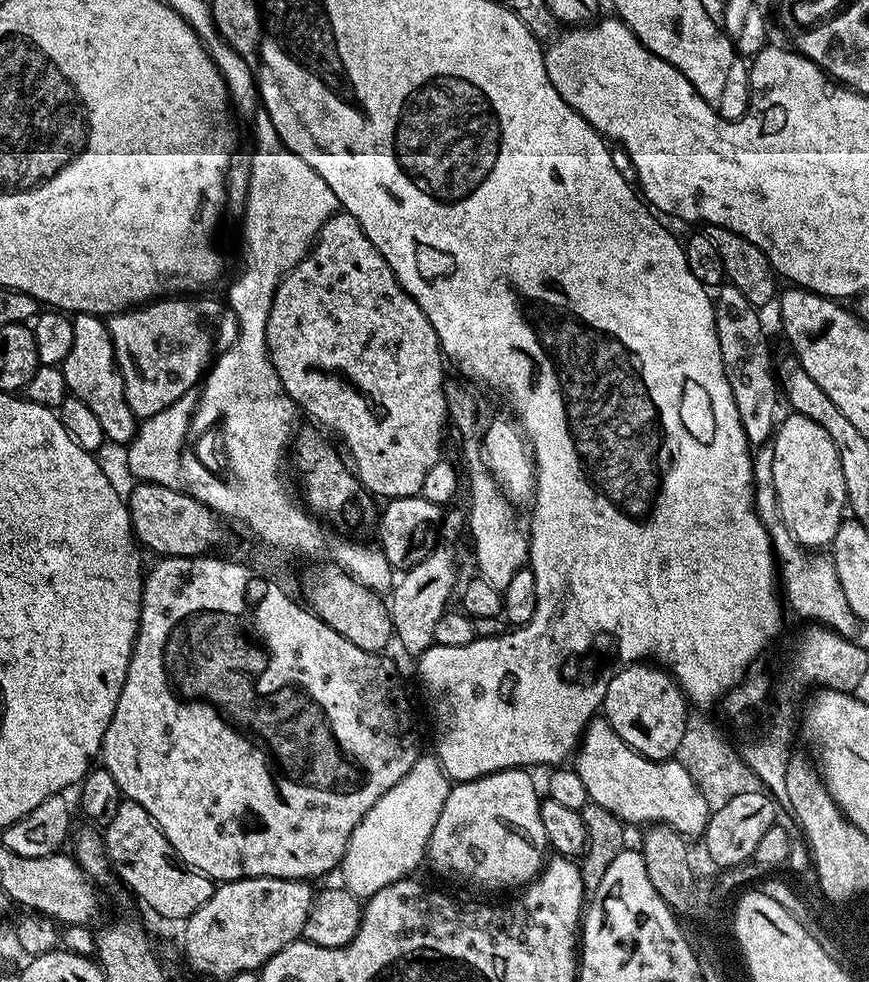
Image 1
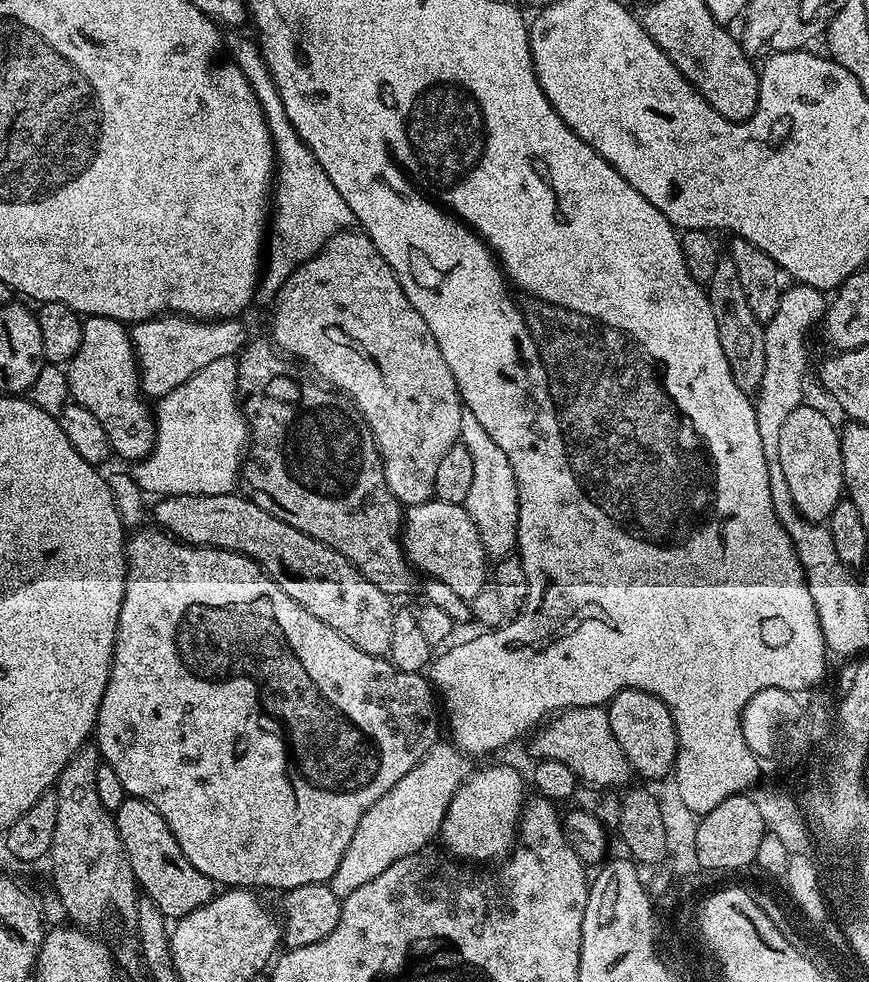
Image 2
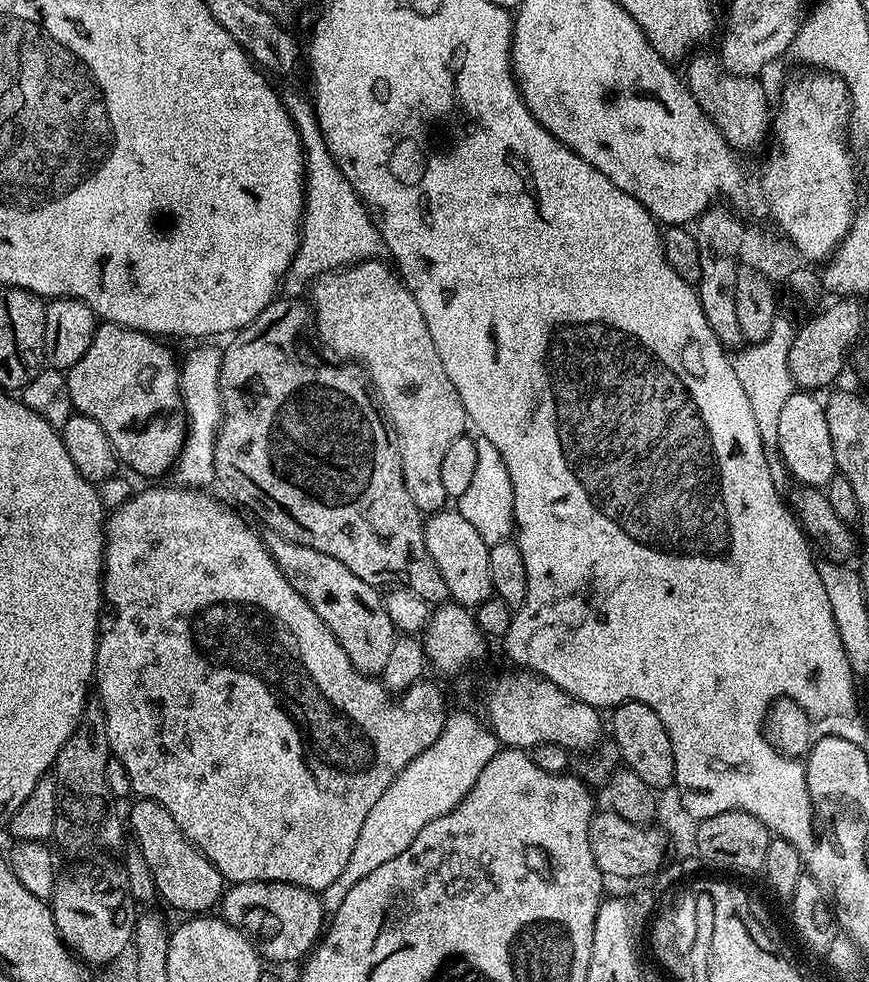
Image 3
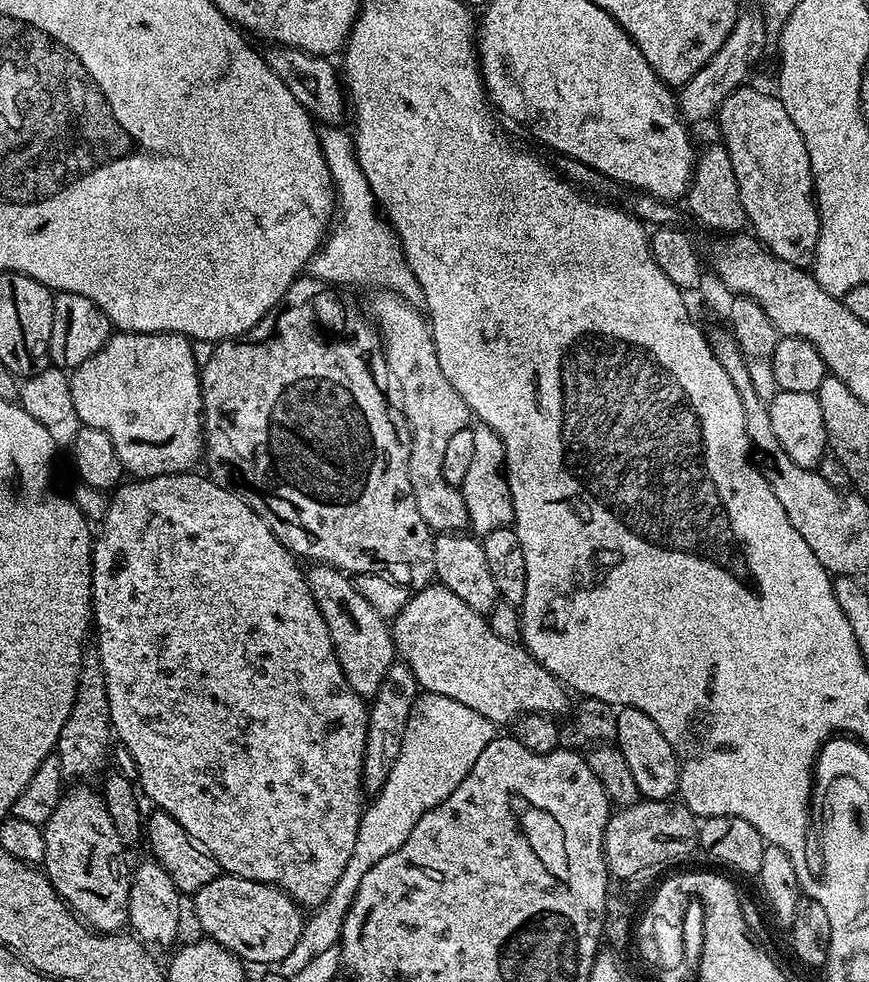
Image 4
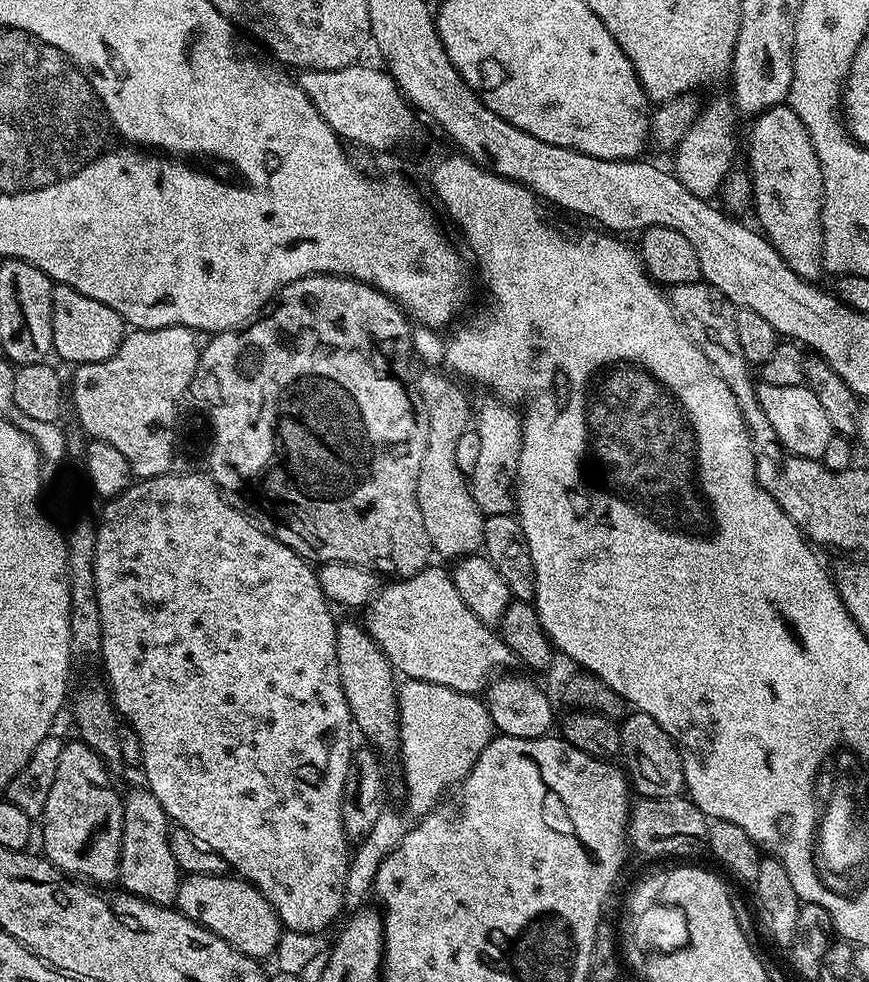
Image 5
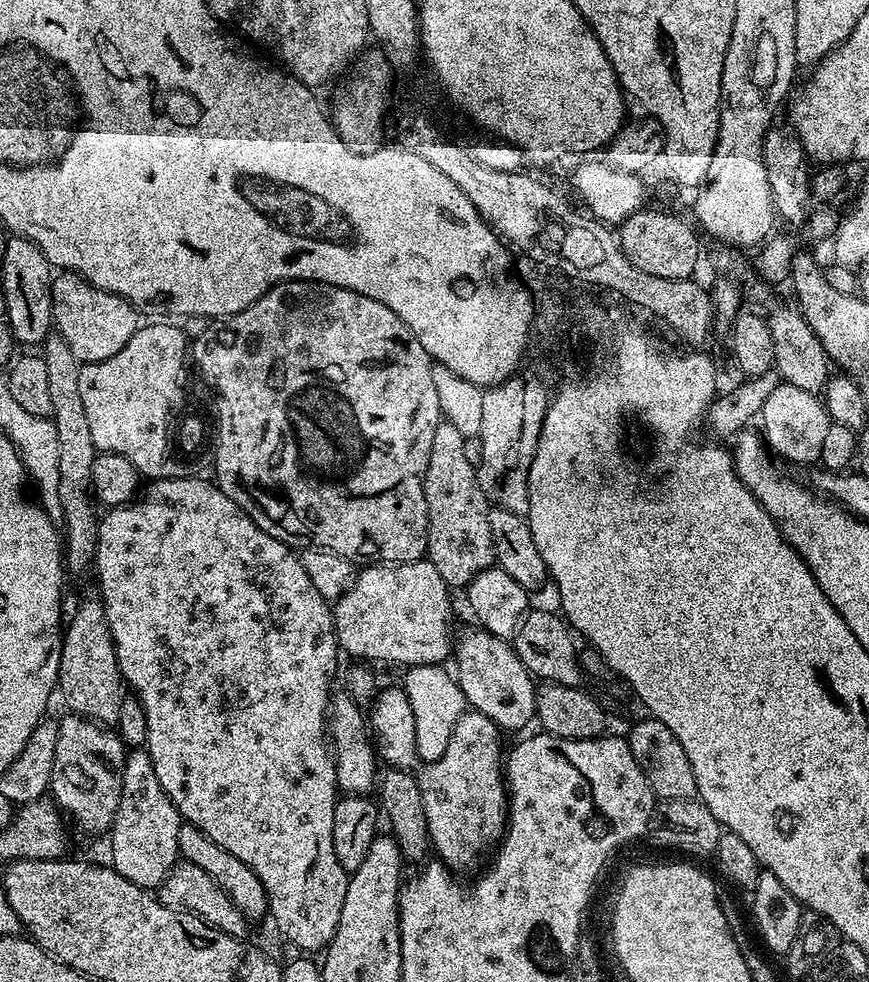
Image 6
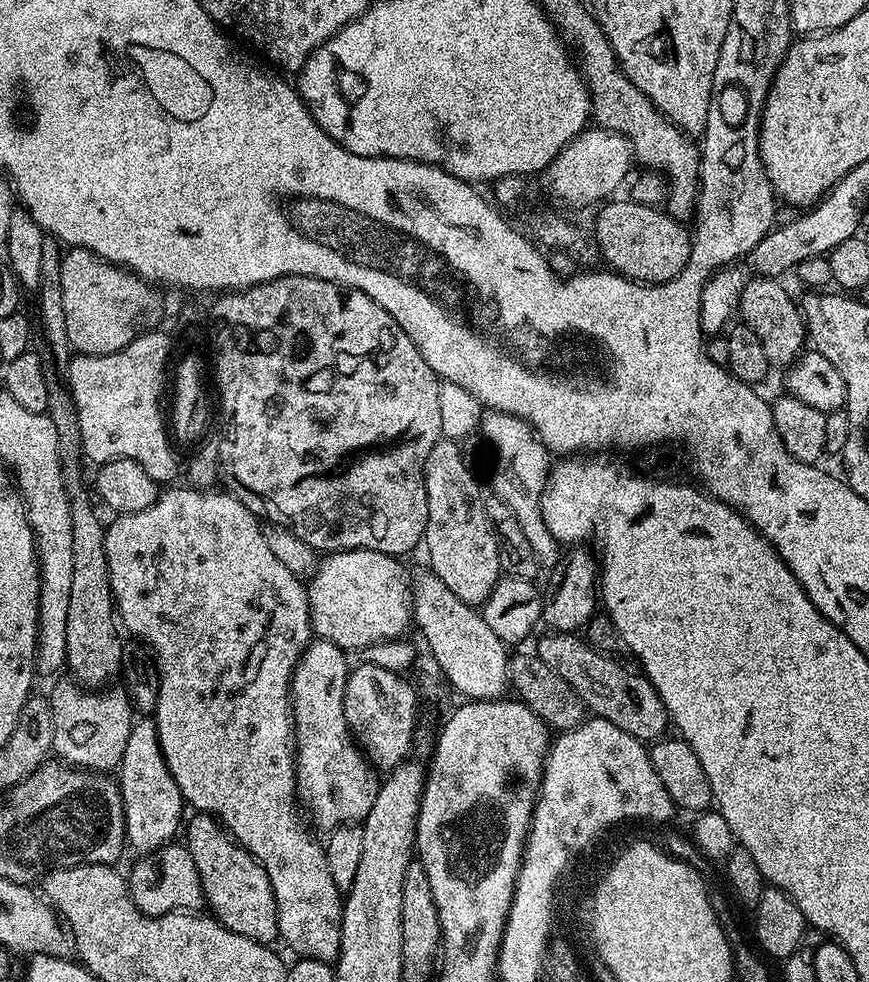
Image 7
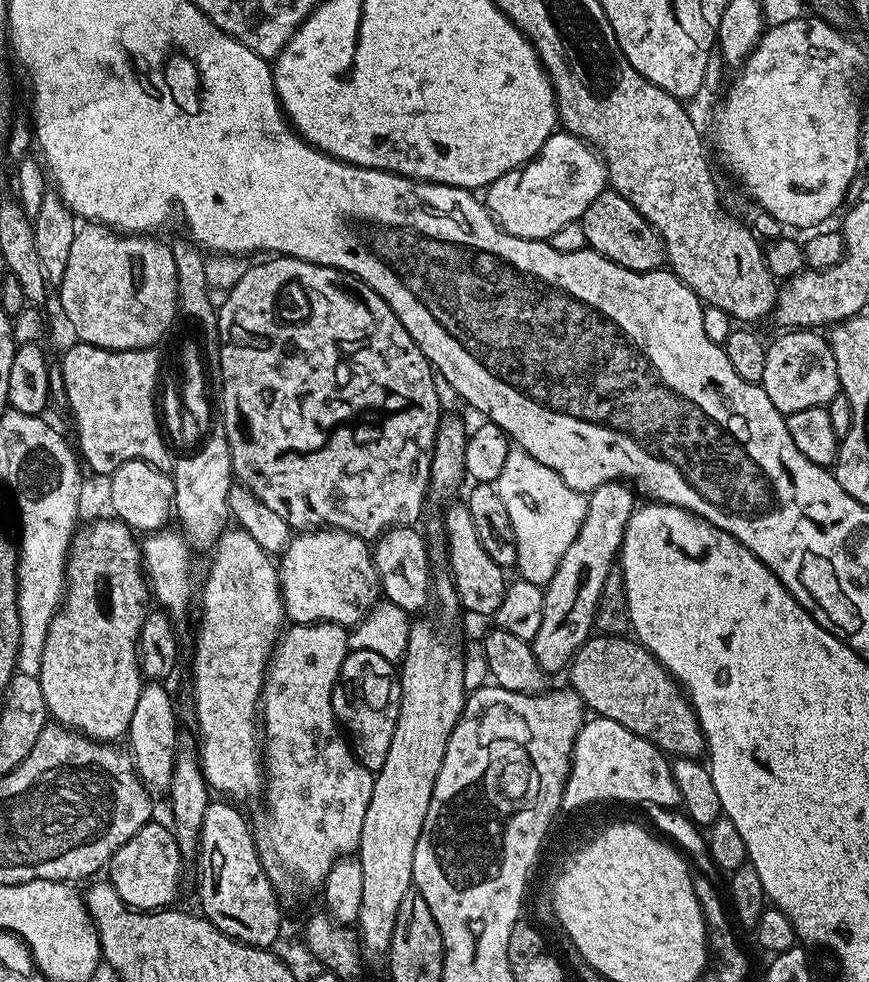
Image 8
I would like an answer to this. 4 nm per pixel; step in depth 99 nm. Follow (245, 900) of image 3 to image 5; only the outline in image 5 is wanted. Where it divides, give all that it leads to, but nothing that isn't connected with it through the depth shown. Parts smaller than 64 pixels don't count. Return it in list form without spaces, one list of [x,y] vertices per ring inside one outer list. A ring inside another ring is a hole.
[[[193,872],[185,875],[178,886],[174,907],[186,918],[198,922],[204,928],[210,929],[218,938],[225,940],[230,946],[234,946],[234,950],[259,961],[263,961],[264,956],[271,957],[275,953],[282,935],[282,925],[274,906],[270,906],[270,902],[257,890],[255,884],[232,874],[215,876],[209,872]]]

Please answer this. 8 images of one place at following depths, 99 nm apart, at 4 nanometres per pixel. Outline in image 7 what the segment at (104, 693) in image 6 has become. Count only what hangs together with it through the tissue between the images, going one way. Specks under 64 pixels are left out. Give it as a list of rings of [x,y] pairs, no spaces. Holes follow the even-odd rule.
[[[48,362],[44,365],[46,390],[48,391],[48,411],[46,415],[58,430],[62,482],[70,502],[70,518],[74,530],[74,571],[70,582],[70,611],[66,613],[66,668],[75,683],[89,689],[100,690],[111,685],[112,680],[121,675],[126,647],[120,641],[121,629],[114,611],[110,570],[104,549],[105,521],[100,521],[96,508],[92,505],[93,493],[84,485],[85,457],[82,455],[82,434],[78,422],[78,410],[71,391],[58,373],[57,365]]]

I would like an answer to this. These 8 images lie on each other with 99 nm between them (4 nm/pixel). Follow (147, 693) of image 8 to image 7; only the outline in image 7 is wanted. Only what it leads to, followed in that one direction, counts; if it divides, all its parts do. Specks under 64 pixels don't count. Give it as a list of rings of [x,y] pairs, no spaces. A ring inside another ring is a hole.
[[[140,718],[133,723],[126,751],[122,753],[118,783],[124,807],[124,835],[129,849],[133,848],[136,854],[156,852],[175,837],[172,835],[176,831],[176,835],[181,831],[186,801],[178,790],[178,782],[174,782],[174,774],[170,774],[166,766],[155,719]]]

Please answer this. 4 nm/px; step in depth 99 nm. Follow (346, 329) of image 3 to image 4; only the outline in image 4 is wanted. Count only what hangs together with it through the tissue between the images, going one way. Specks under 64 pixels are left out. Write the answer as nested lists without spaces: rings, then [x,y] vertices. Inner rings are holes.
[[[380,290],[375,295],[371,319],[380,333],[382,351],[388,363],[388,375],[400,387],[404,416],[412,427],[408,477],[414,490],[414,498],[418,502],[418,514],[422,514],[433,533],[460,532],[468,528],[466,498],[457,485],[442,478],[442,454],[450,437],[458,434],[458,430],[469,427],[470,410],[466,402],[462,402],[462,394],[458,394],[458,390],[450,386],[450,378],[442,374],[442,366],[438,366],[432,329],[425,317],[395,292]]]

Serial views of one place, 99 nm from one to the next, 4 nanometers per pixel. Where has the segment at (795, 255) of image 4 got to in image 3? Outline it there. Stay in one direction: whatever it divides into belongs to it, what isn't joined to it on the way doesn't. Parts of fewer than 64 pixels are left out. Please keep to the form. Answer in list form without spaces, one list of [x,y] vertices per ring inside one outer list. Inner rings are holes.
[[[703,52],[696,54],[701,56],[693,55],[687,61],[686,83],[698,106],[706,109],[713,124],[732,148],[743,150],[755,144],[763,145],[770,132],[770,104],[768,108],[768,96],[759,84],[760,80],[756,76],[729,75],[722,70],[721,61],[713,53],[712,57],[710,53]]]

